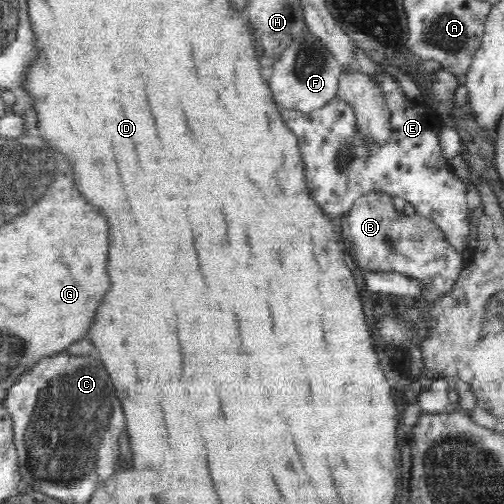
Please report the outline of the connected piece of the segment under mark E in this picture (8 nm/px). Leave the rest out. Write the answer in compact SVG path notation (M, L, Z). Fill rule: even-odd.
M383 72L370 77L380 86L390 109L390 135L384 146L371 146L370 141L358 137L354 109L338 96L312 112L278 108L283 122L298 140L312 200L332 219L342 218L357 198L369 192L399 196L410 202L416 213L435 221L452 247L462 252L469 250L468 185L452 174L450 163L442 154L438 136L440 117L430 106L411 104L394 76ZM346 153L351 158L347 165L338 161L338 156Z

